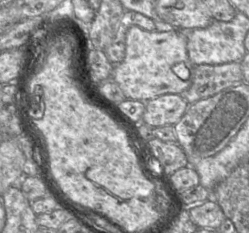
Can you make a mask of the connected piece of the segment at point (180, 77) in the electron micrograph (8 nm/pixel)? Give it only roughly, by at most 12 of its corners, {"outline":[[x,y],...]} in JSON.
{"outline":[[128,29],[111,75],[126,99],[182,94],[186,32]]}

